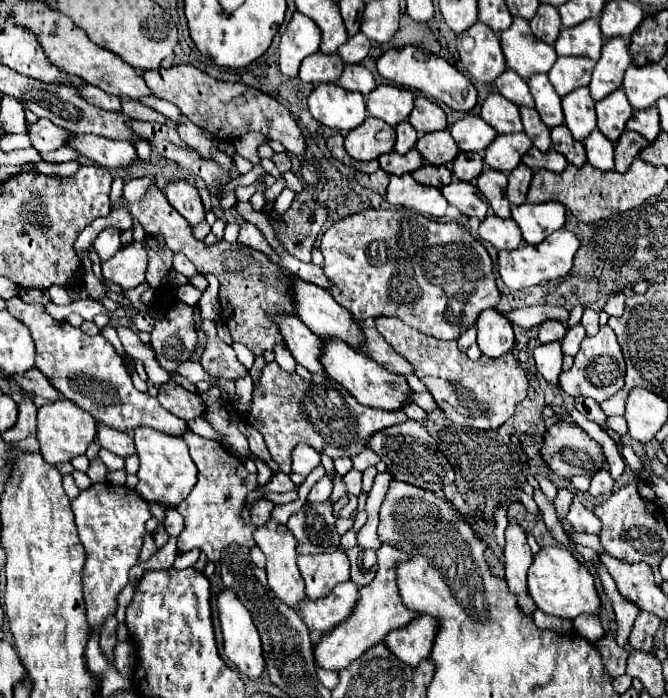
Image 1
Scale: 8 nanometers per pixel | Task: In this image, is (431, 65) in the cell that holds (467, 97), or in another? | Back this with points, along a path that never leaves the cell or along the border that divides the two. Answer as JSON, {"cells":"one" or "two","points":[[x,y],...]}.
{"cells":"one","points":[[468,103],[464,106]]}

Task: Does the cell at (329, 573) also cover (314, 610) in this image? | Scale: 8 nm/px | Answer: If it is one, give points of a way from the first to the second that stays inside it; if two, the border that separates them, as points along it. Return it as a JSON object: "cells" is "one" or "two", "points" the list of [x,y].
{"cells":"two","points":[[307,598],[314,600],[325,598],[331,594],[331,591],[336,586],[350,581]]}

